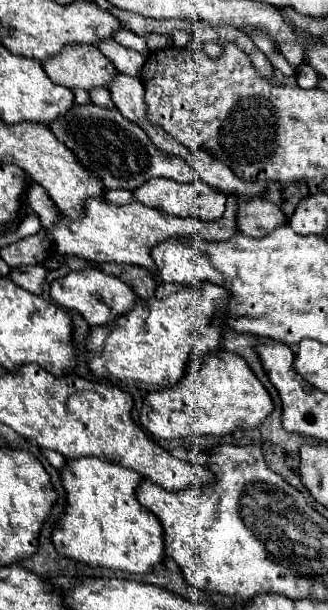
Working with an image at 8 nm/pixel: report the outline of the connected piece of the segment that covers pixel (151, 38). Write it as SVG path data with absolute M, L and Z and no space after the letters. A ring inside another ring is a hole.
M147 33L145 35L145 41L150 51L157 51L163 49L163 47L173 45L173 41L171 41L169 35L159 35L159 33Z

